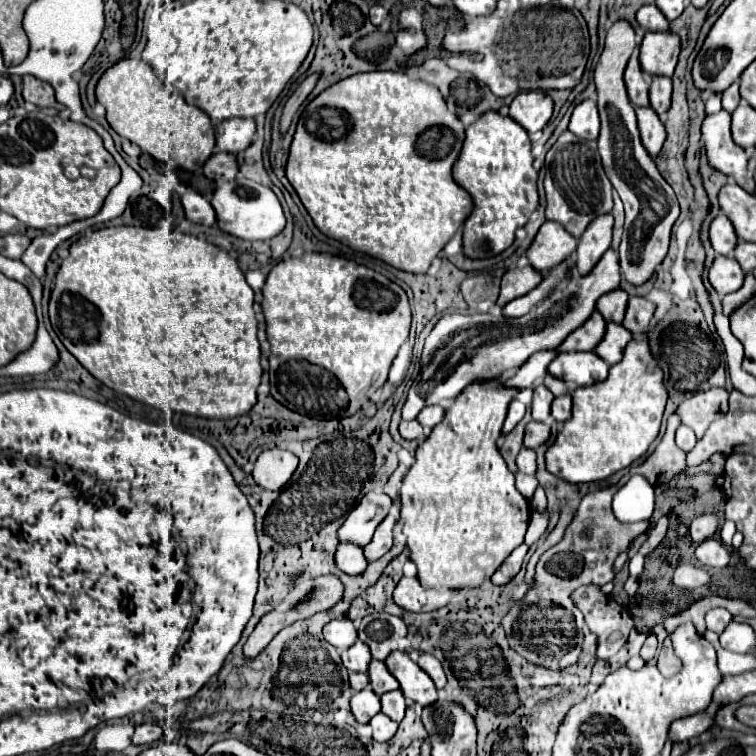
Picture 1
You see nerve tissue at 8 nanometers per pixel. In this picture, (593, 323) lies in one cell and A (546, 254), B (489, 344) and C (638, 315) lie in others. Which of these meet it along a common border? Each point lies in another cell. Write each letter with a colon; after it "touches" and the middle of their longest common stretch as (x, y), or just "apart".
A: apart
B: touches (574, 329)
C: apart

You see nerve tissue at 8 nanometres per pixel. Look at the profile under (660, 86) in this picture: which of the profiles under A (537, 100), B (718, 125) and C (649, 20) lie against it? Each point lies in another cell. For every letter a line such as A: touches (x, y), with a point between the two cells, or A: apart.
A: apart
B: apart
C: apart

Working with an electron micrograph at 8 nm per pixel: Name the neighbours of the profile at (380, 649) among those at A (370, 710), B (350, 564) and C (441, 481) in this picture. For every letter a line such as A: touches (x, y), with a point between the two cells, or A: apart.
A: apart
B: apart
C: apart

